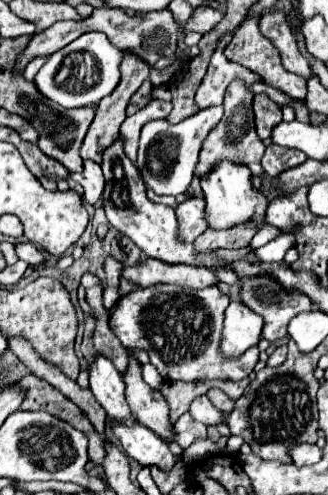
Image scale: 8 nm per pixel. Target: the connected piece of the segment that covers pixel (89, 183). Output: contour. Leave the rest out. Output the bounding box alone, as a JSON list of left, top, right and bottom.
[71,160,105,204]

